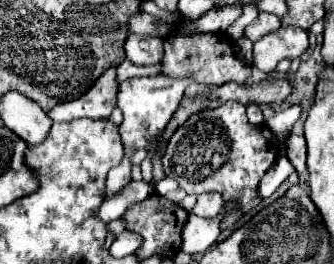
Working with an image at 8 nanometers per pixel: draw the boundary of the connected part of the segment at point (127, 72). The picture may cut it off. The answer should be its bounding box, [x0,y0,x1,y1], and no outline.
[117,59,163,82]

